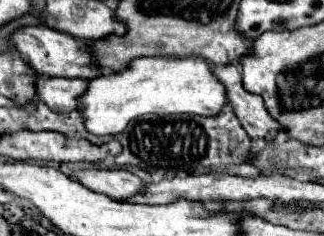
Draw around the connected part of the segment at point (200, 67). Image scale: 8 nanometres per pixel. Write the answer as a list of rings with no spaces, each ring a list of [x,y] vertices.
[[[143,57],[133,61],[133,65],[125,71],[101,75],[89,81],[87,93],[81,97],[81,115],[85,117],[85,125],[93,135],[119,135],[125,125],[141,115],[155,113],[155,115],[203,115],[203,117],[215,117],[223,111],[223,107],[229,103],[225,95],[225,85],[215,77],[211,65],[207,59],[201,57]]]

